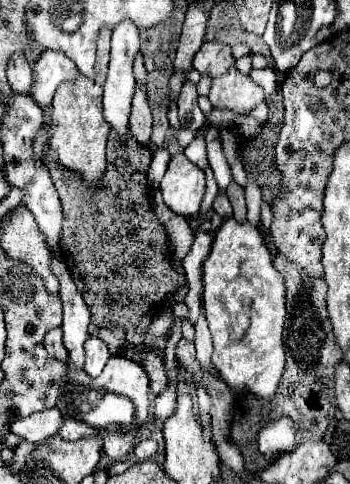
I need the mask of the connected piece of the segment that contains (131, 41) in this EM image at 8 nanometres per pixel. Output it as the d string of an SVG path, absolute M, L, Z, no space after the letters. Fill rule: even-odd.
M127 21L119 23L119 27L115 27L113 39L111 39L111 63L109 63L109 75L107 75L107 83L105 83L105 95L103 95L105 121L119 139L127 139L127 133L129 133L129 111L131 111L131 99L135 93L135 77L133 77L131 67L133 67L137 53L139 53L137 27Z

